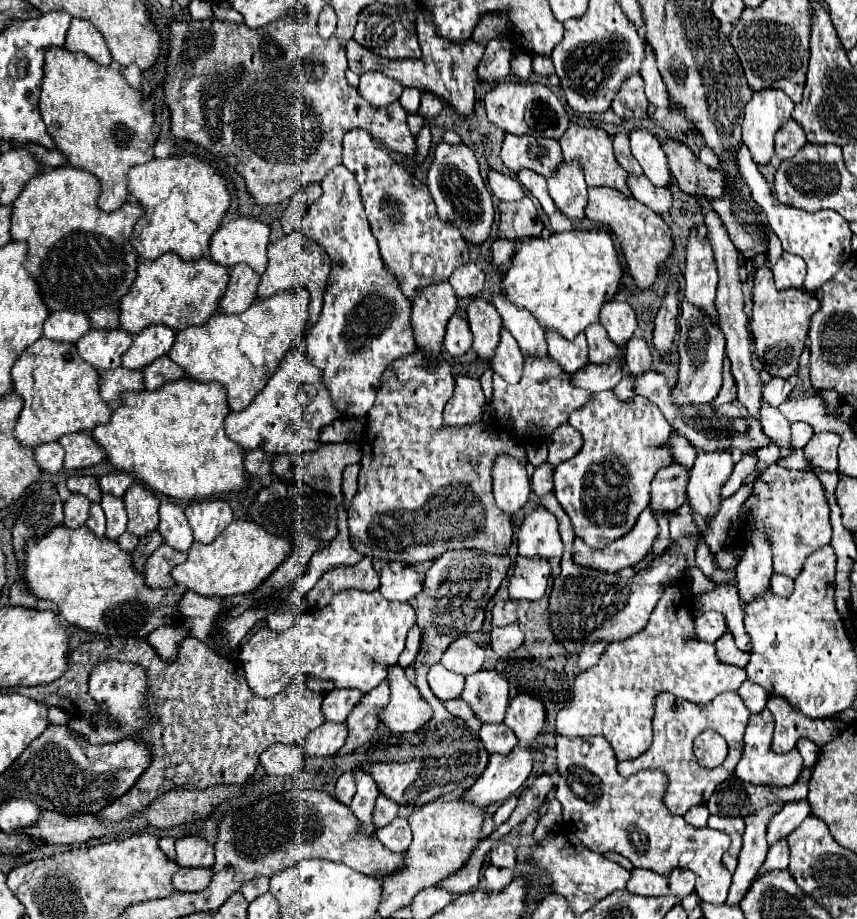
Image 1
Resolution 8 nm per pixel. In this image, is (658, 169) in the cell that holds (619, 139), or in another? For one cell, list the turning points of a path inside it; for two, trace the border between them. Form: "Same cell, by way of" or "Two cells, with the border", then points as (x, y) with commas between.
Two cells, with the border (628, 131), (632, 154), (634, 155), (634, 158), (636, 158), (636, 160), (641, 164), (643, 175)

